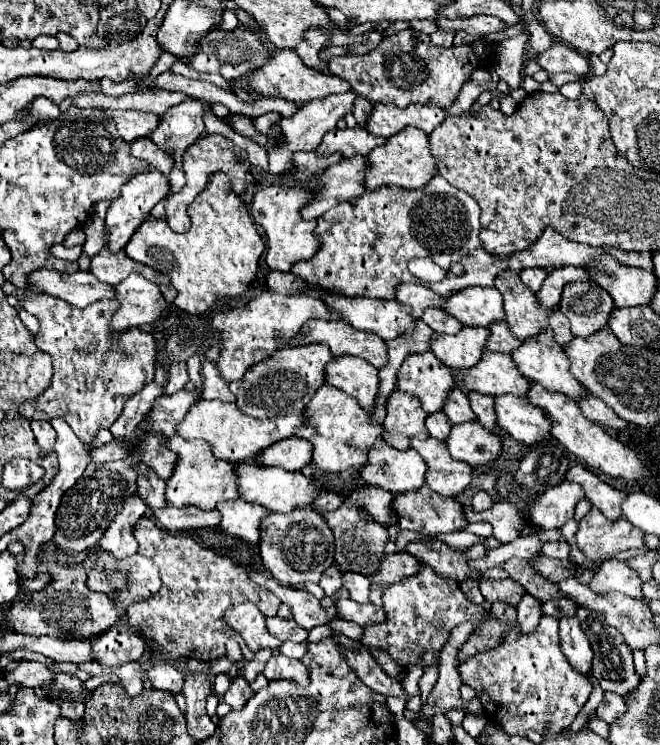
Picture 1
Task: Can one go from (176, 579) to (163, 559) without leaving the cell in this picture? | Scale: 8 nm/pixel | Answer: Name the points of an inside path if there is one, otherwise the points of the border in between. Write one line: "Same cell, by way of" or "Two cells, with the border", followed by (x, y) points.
Same cell, by way of (174, 565)

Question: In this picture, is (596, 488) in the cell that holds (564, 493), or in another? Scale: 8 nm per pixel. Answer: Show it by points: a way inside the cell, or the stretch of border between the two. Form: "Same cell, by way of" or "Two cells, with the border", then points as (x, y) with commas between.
Two cells, with the border (565, 480), (581, 485), (582, 489), (584, 489), (585, 491), (585, 498)

